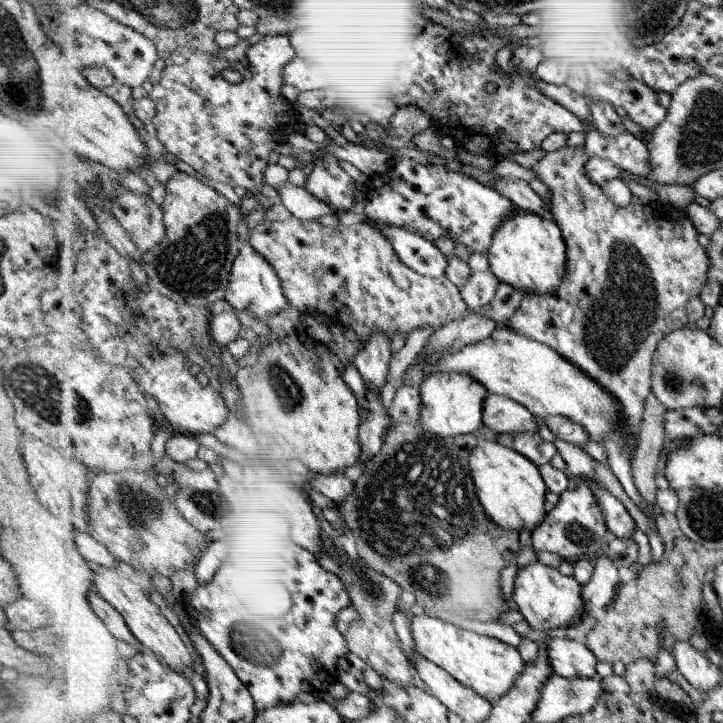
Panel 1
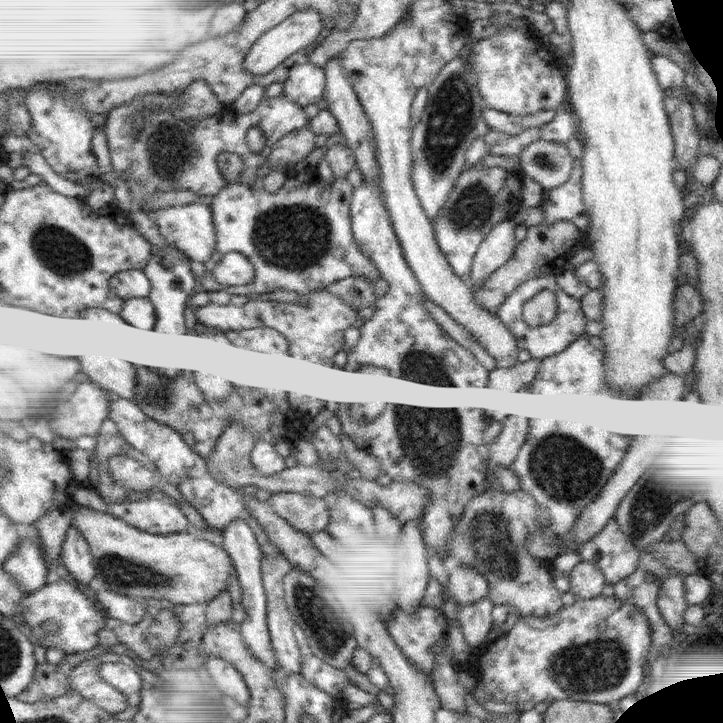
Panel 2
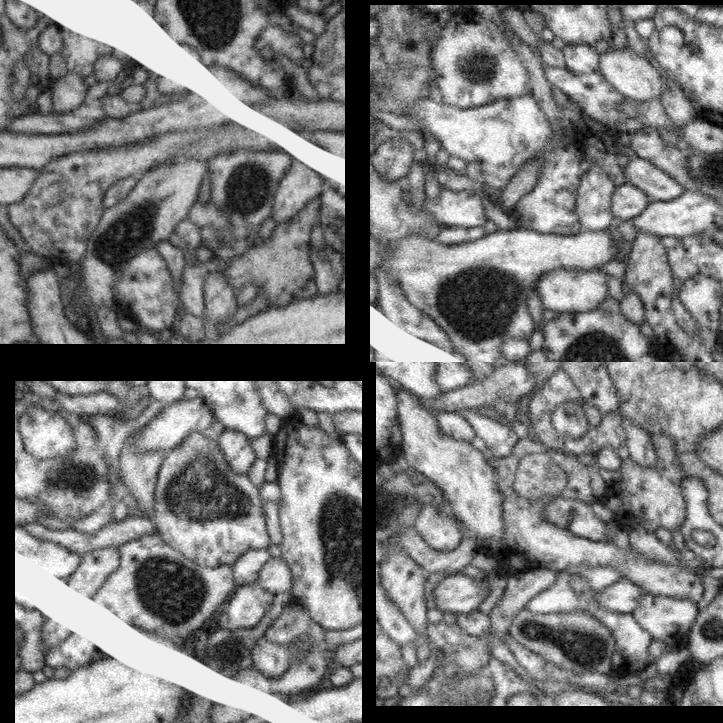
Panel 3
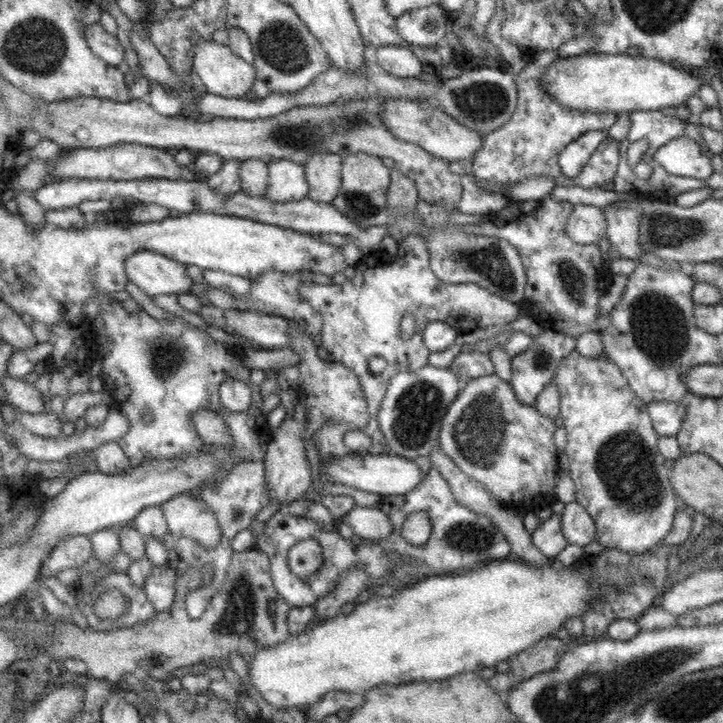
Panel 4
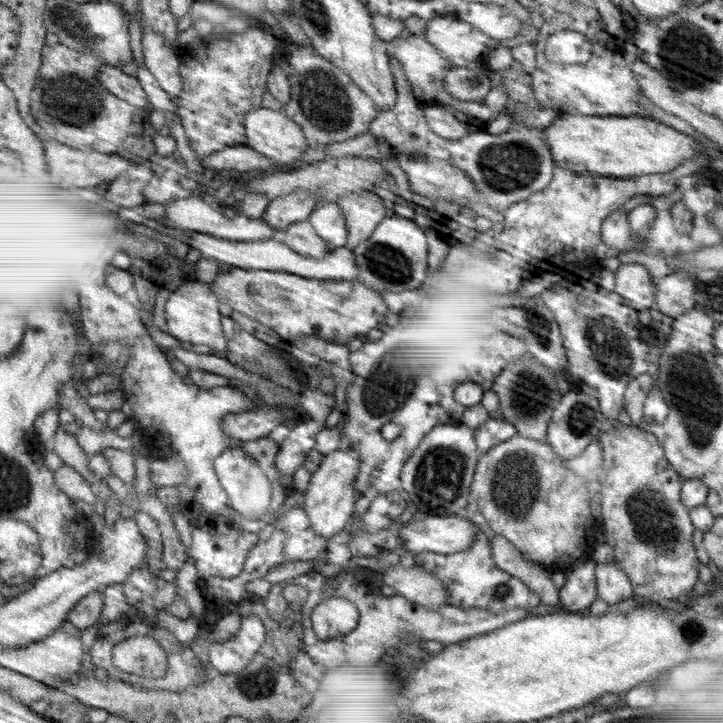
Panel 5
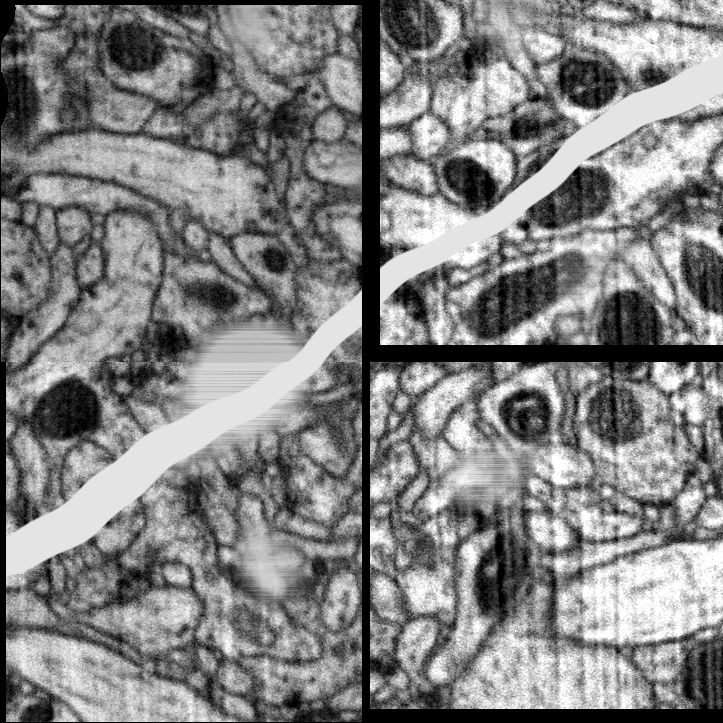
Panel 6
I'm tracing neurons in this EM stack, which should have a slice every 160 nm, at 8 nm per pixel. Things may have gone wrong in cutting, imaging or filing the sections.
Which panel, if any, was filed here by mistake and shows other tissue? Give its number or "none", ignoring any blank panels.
1

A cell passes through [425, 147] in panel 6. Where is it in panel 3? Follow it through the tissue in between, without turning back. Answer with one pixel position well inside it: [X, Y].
[692, 214]

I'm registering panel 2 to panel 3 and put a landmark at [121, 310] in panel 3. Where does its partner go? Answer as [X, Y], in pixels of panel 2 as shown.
[535, 54]

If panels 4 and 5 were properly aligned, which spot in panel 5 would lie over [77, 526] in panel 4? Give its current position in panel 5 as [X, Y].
[108, 576]

